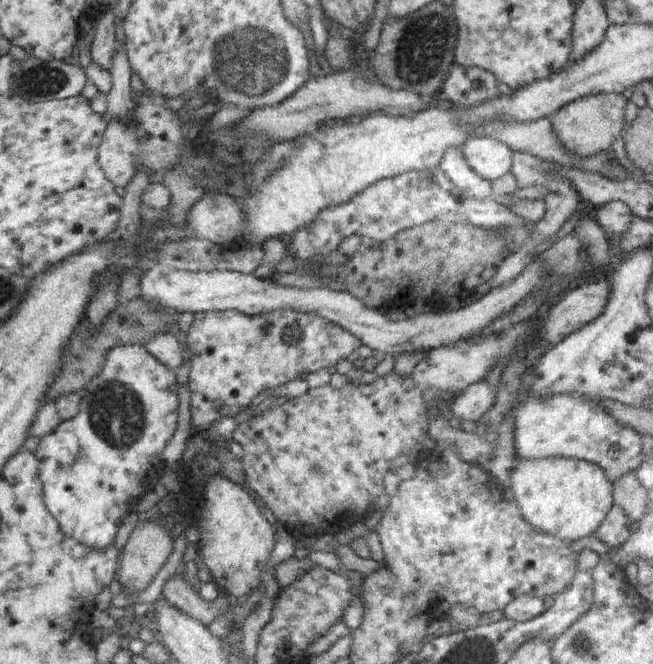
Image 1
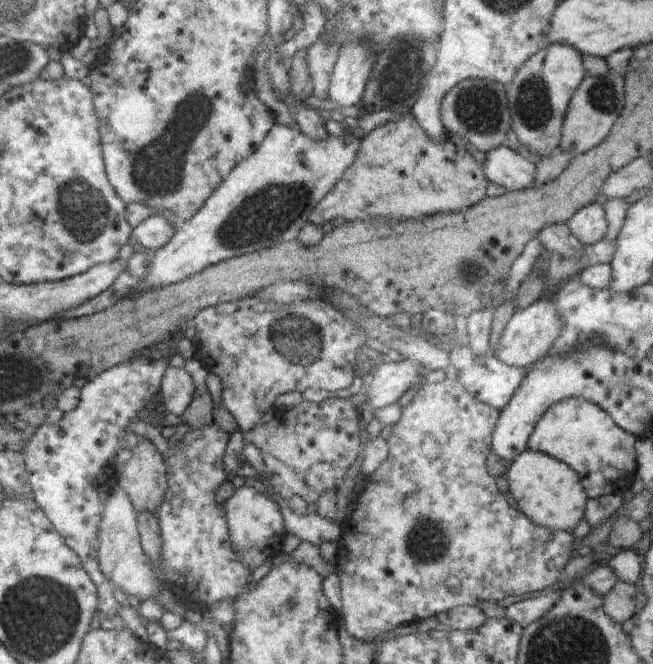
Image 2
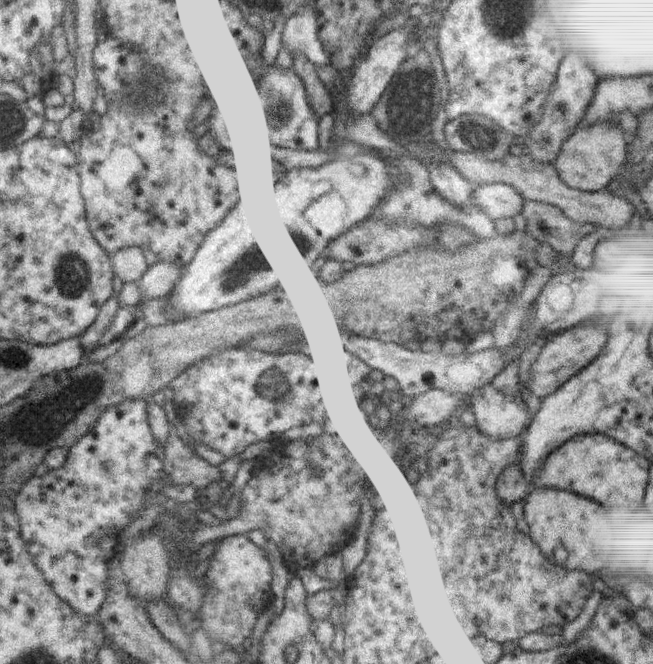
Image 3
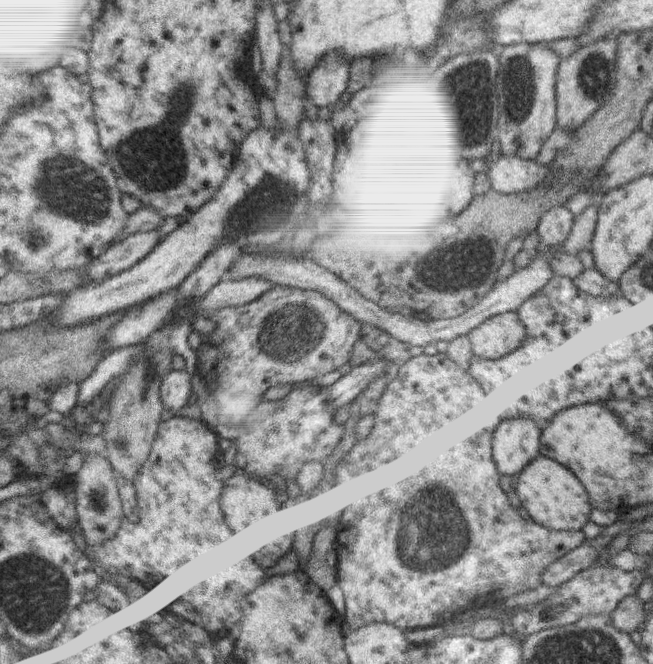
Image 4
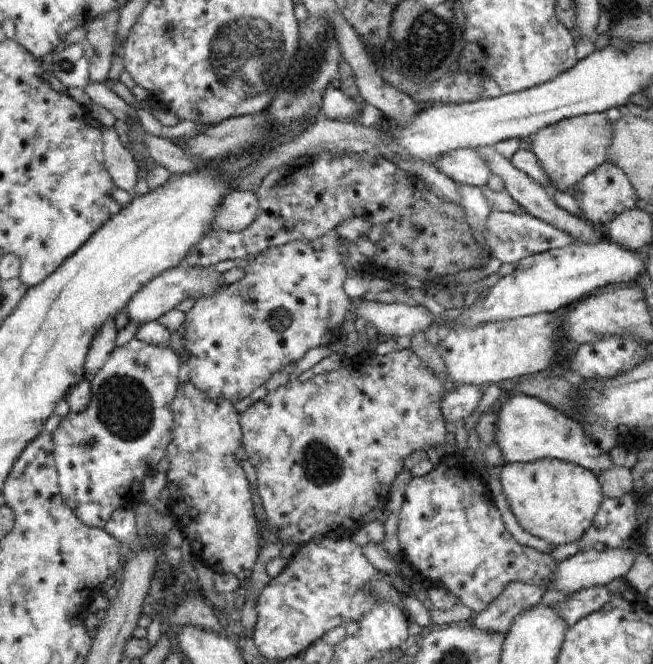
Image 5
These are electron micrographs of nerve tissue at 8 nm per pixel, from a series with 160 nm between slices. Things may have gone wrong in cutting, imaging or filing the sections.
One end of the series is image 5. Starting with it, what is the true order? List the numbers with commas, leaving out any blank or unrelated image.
5, 1, 3, 2, 4

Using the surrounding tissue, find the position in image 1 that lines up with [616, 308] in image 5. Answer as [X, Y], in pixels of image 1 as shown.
[619, 297]

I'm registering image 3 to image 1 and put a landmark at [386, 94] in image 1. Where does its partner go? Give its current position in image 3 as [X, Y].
[387, 136]

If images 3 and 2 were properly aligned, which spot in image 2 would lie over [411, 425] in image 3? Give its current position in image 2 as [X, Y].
[398, 388]

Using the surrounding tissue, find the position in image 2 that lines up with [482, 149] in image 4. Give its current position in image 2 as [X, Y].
[494, 157]

